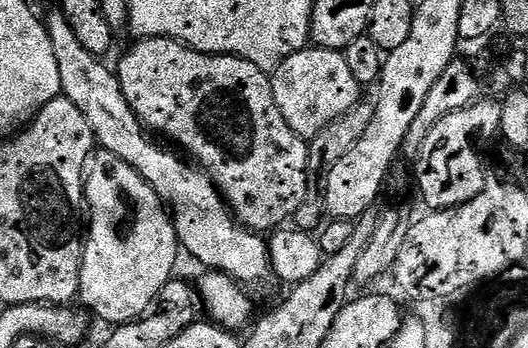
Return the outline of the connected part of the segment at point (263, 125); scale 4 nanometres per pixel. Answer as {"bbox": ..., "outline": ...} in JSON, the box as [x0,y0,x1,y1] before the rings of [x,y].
{"bbox":[115,38,311,232],"outline":[[[142,38],[121,58],[121,63],[115,66],[115,73],[119,84],[123,88],[123,96],[127,96],[127,104],[135,112],[135,116],[141,121],[146,131],[154,132],[158,130],[161,134],[166,134],[173,142],[178,142],[185,150],[190,150],[194,154],[196,165],[208,174],[214,186],[222,198],[225,199],[226,206],[233,212],[234,218],[248,230],[254,232],[272,232],[278,228],[284,227],[285,222],[296,215],[298,208],[305,203],[309,186],[309,169],[311,163],[309,160],[309,142],[297,135],[283,120],[283,112],[275,104],[273,95],[273,79],[266,71],[257,66],[250,66],[247,60],[237,58],[233,54],[201,54],[189,46],[177,42],[173,38]]]}

